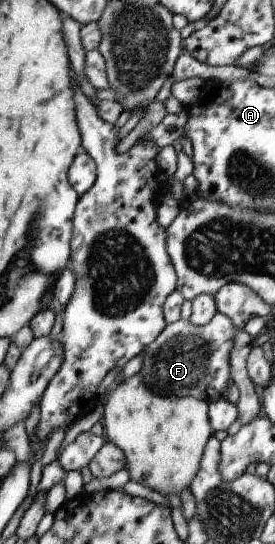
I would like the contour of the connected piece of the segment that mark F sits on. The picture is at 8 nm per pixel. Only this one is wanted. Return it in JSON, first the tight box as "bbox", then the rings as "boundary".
{"bbox":[140,312,236,405],"boundary":[[[218,312],[203,326],[192,325],[188,319],[183,320],[181,318],[171,324],[165,324],[165,328],[162,329],[157,339],[143,349],[143,361],[140,370],[142,381],[154,393],[162,396],[190,396],[205,401],[207,405],[220,400],[225,393],[223,389],[226,389],[226,383],[228,383],[229,349],[234,330],[236,328],[232,325],[232,322],[225,315]]]}

